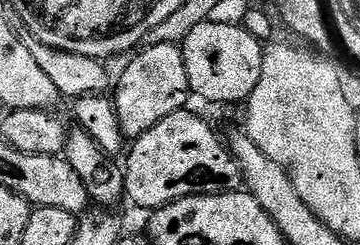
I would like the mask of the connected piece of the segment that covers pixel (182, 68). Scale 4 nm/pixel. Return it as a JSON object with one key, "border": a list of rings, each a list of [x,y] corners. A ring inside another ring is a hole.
{"border":[[[171,42],[157,46],[148,44],[136,56],[121,72],[120,83],[116,86],[116,94],[114,93],[120,133],[128,140],[135,140],[142,136],[142,132],[154,128],[158,120],[166,120],[166,116],[185,109],[189,105],[188,98],[190,99],[186,60],[179,45]]]}

